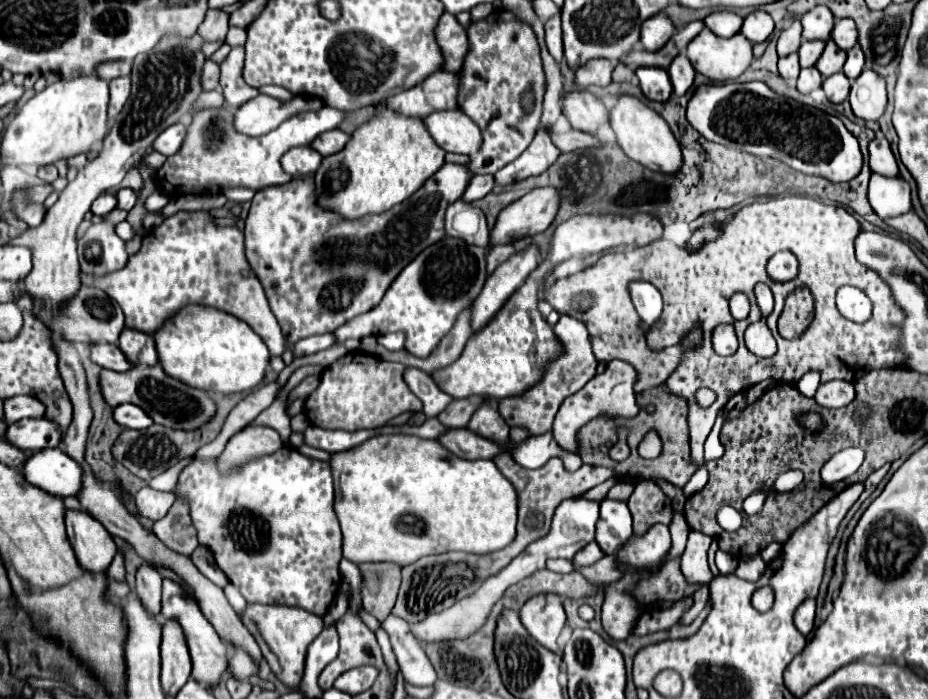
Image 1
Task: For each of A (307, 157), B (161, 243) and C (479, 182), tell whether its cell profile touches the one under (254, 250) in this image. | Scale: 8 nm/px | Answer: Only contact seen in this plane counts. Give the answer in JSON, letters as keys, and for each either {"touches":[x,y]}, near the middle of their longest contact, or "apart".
{"A":{"touches":[303,176]},"B":{"touches":[270,308]},"C":{"touches":[467,186]}}

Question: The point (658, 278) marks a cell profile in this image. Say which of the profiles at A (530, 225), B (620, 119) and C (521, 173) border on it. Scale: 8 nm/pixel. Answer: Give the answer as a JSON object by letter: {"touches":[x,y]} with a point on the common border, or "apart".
{"A":"apart","B":"apart","C":"apart"}

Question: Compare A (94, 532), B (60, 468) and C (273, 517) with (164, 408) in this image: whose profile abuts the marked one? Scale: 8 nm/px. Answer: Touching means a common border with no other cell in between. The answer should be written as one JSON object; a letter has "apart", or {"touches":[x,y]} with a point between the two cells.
{"A":"apart","B":"apart","C":"apart"}

